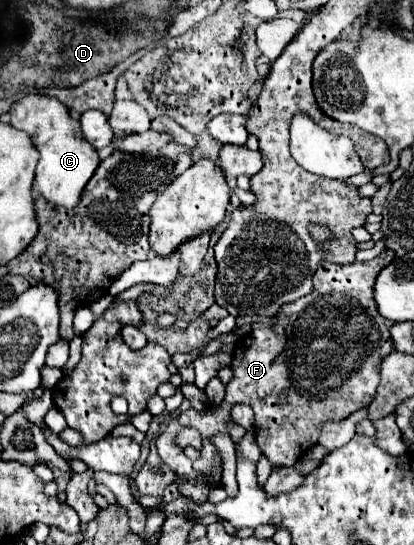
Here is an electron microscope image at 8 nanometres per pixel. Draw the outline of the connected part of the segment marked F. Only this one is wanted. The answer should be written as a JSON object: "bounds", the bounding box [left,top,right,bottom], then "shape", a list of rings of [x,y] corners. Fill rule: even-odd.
{"bounds":[156,250,394,482],"shape":[[[384,250],[370,262],[322,262],[314,274],[314,290],[298,302],[282,306],[278,324],[252,324],[252,332],[238,340],[232,364],[234,376],[226,384],[222,406],[208,408],[202,414],[190,408],[168,422],[156,440],[160,458],[178,476],[202,476],[220,482],[222,458],[210,438],[226,432],[232,404],[242,402],[252,406],[256,414],[256,442],[270,464],[274,468],[294,466],[298,458],[302,458],[302,452],[310,452],[312,446],[318,444],[320,430],[326,422],[342,422],[352,412],[368,406],[380,382],[378,366],[382,358],[394,350],[390,342],[392,322],[378,314],[374,302],[374,280],[390,260],[394,260],[394,250]],[[182,426],[194,426],[204,440],[204,452],[198,460],[186,458],[174,442]]]}

